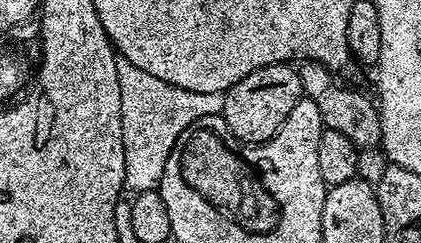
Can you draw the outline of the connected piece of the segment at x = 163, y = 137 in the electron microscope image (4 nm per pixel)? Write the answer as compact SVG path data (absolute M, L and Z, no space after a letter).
M117 57L116 76L119 79L120 89L120 114L121 114L121 140L124 152L125 178L123 187L131 193L149 192L157 189L162 180L164 162L168 154L180 136L194 121L202 117L221 115L224 108L225 93L198 92L184 90L183 87L172 86L171 83L163 82L152 74L147 74L140 67L132 66L127 59Z

